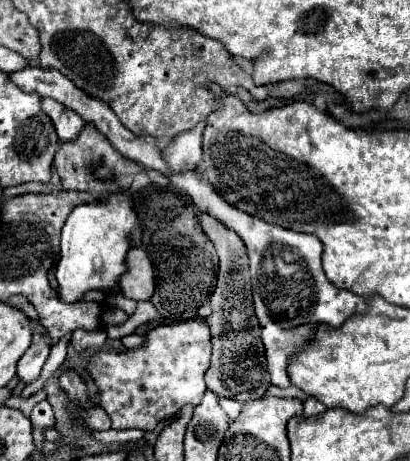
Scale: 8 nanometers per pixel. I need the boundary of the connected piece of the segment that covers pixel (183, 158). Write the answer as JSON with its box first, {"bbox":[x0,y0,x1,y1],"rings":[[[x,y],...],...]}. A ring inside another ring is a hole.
{"bbox":[163,121,205,171],"rings":[[[205,121],[197,125],[193,131],[179,133],[171,139],[163,155],[175,171],[189,171],[203,163],[203,149],[201,149],[203,129],[205,129]]]}

